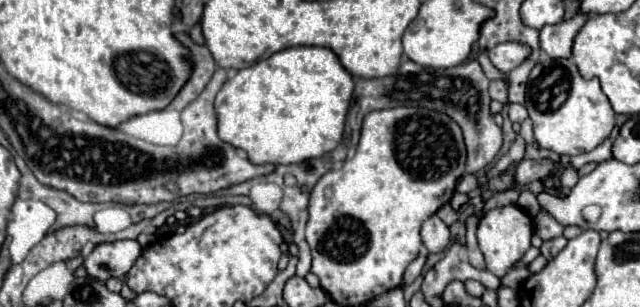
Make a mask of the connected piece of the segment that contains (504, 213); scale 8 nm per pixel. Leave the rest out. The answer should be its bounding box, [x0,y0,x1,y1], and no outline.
[477,206,533,276]

